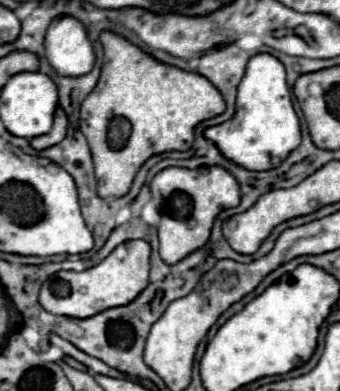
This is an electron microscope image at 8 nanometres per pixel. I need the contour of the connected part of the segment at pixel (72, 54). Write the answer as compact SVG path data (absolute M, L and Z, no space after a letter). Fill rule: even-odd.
M58 17L44 39L46 59L58 75L80 77L92 71L94 51L82 23L74 17Z

